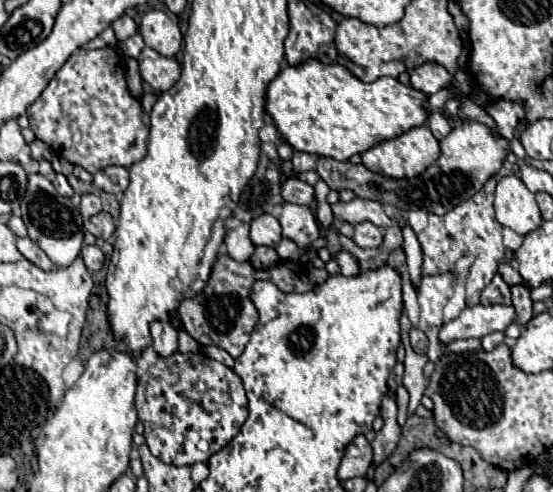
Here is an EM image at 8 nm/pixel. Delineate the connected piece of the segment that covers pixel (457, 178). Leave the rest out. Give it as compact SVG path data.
M466 122L462 126L452 128L452 132L440 140L442 154L440 158L418 178L388 178L376 172L370 172L362 164L352 162L338 162L334 158L320 158L318 160L318 176L332 188L332 190L354 190L360 198L380 200L390 204L398 210L426 210L434 214L450 212L456 204L472 198L482 186L492 178L504 164L510 142L504 136L498 136L492 128L480 122Z

